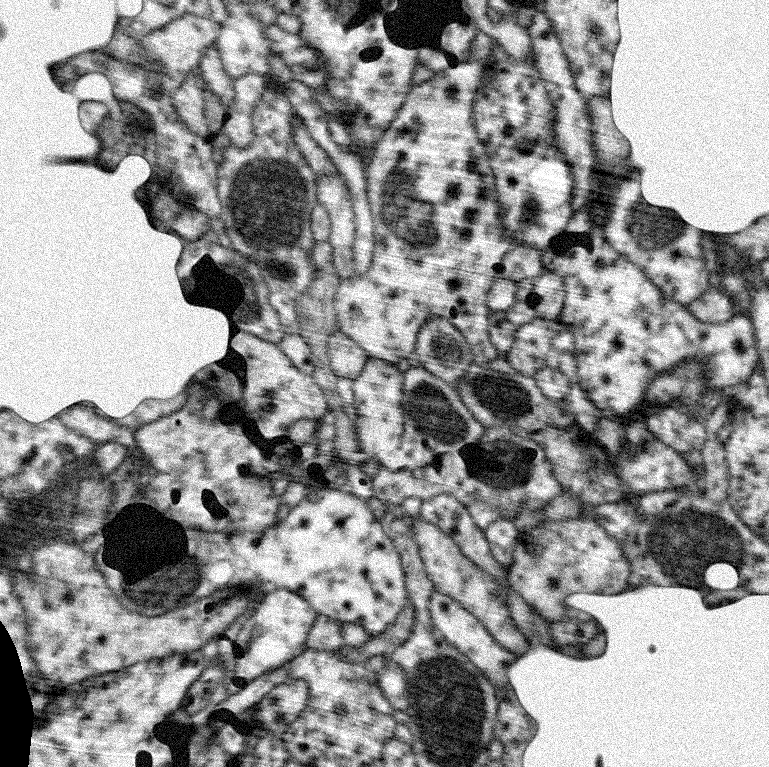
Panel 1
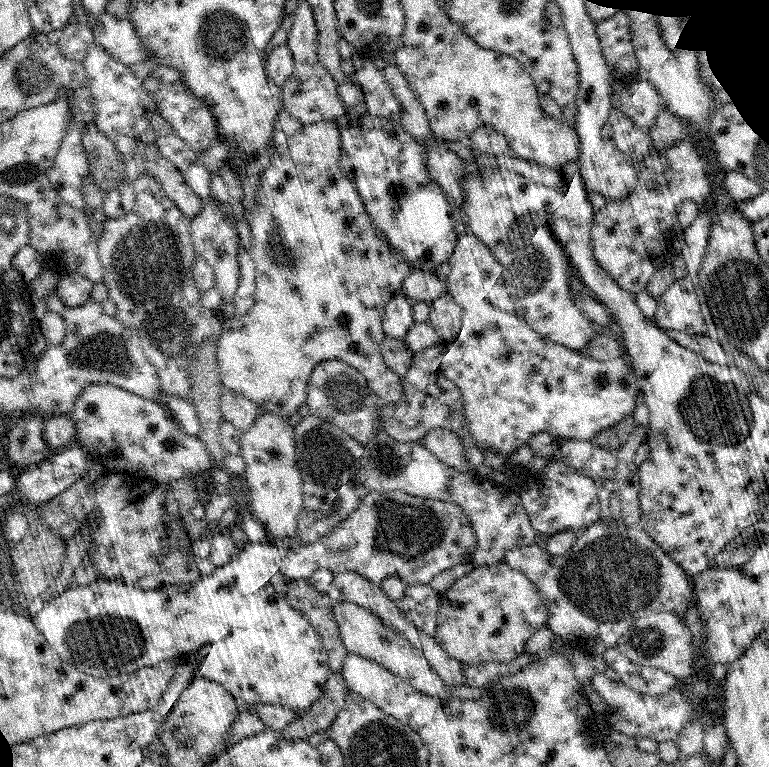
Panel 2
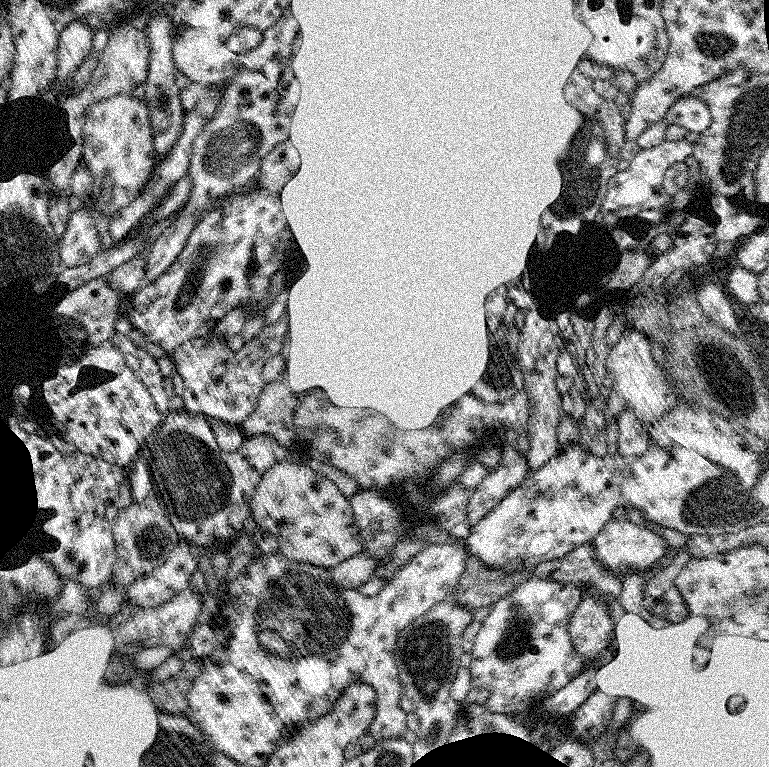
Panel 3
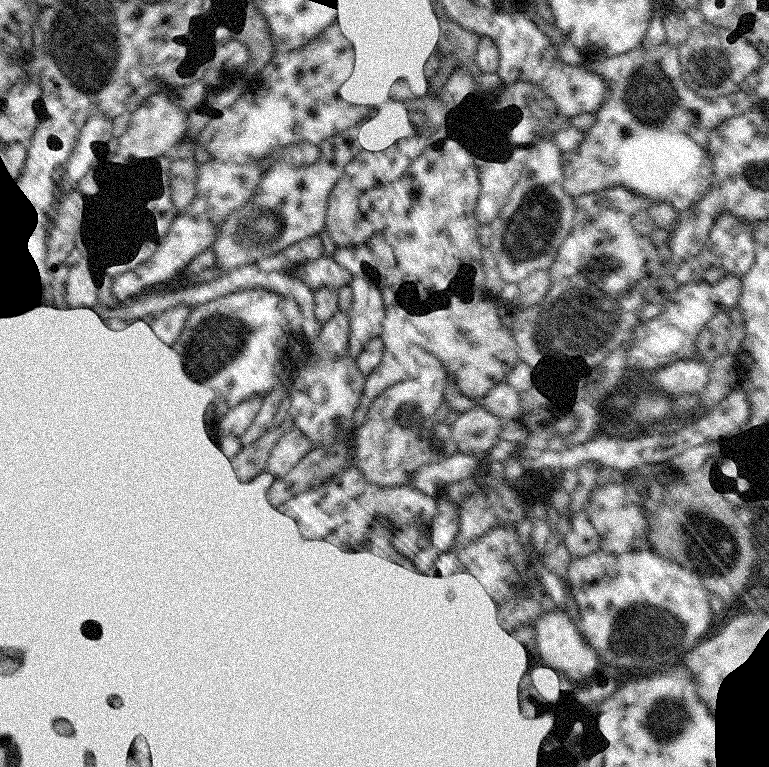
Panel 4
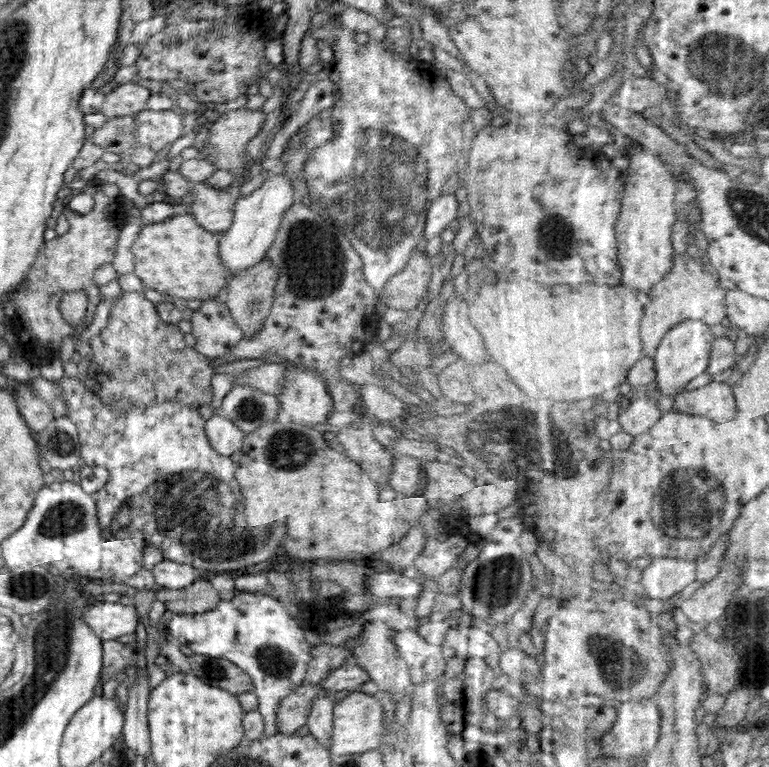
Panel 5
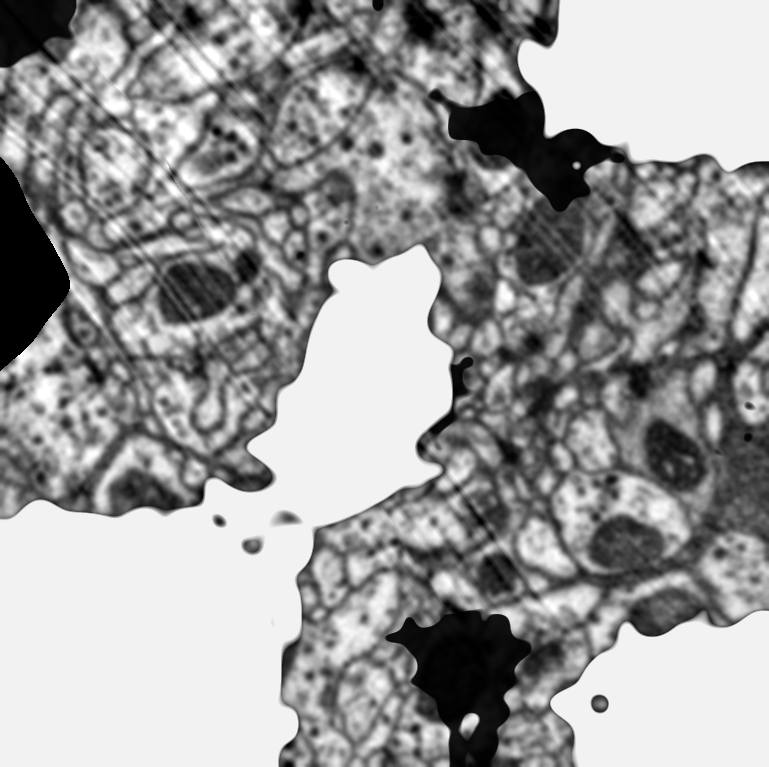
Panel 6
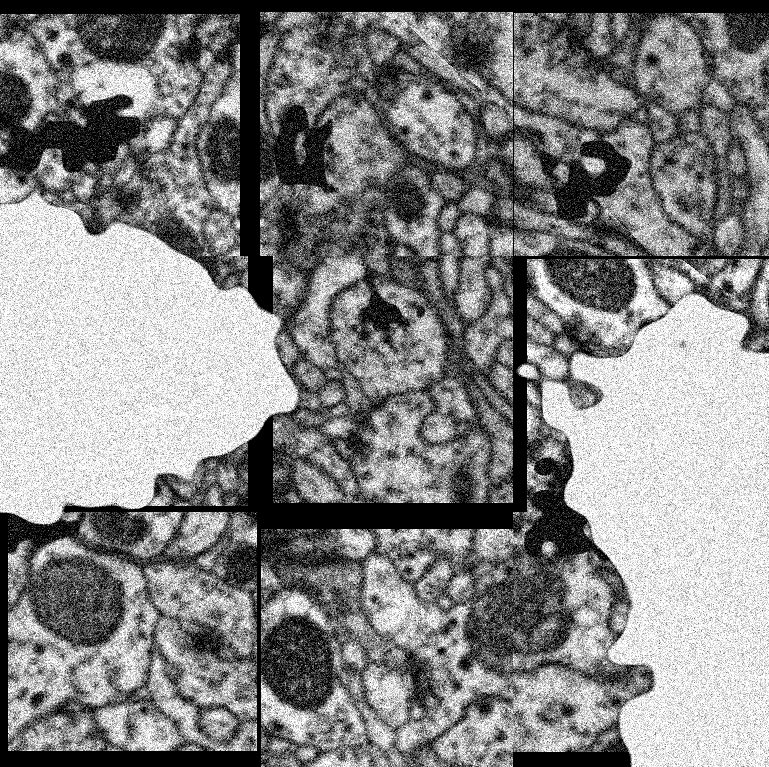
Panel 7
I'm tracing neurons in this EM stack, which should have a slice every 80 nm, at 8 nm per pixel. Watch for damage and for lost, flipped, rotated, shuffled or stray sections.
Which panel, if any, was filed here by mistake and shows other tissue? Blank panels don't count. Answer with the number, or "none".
5

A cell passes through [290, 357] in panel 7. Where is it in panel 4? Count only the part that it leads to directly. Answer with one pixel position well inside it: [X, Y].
[502, 403]

